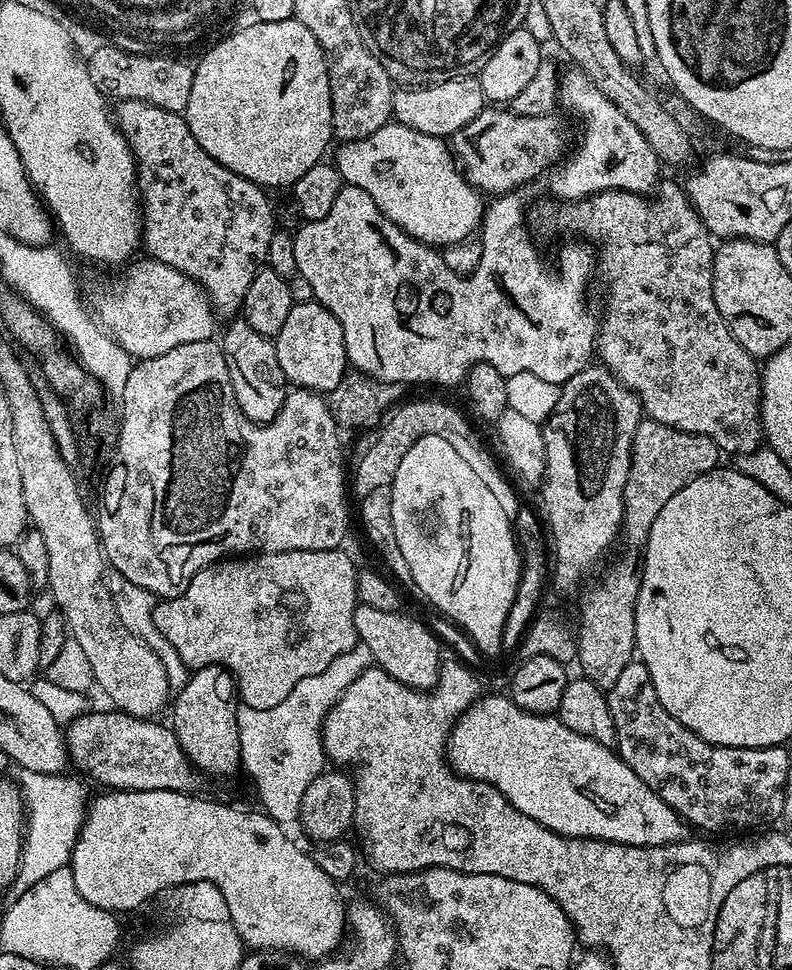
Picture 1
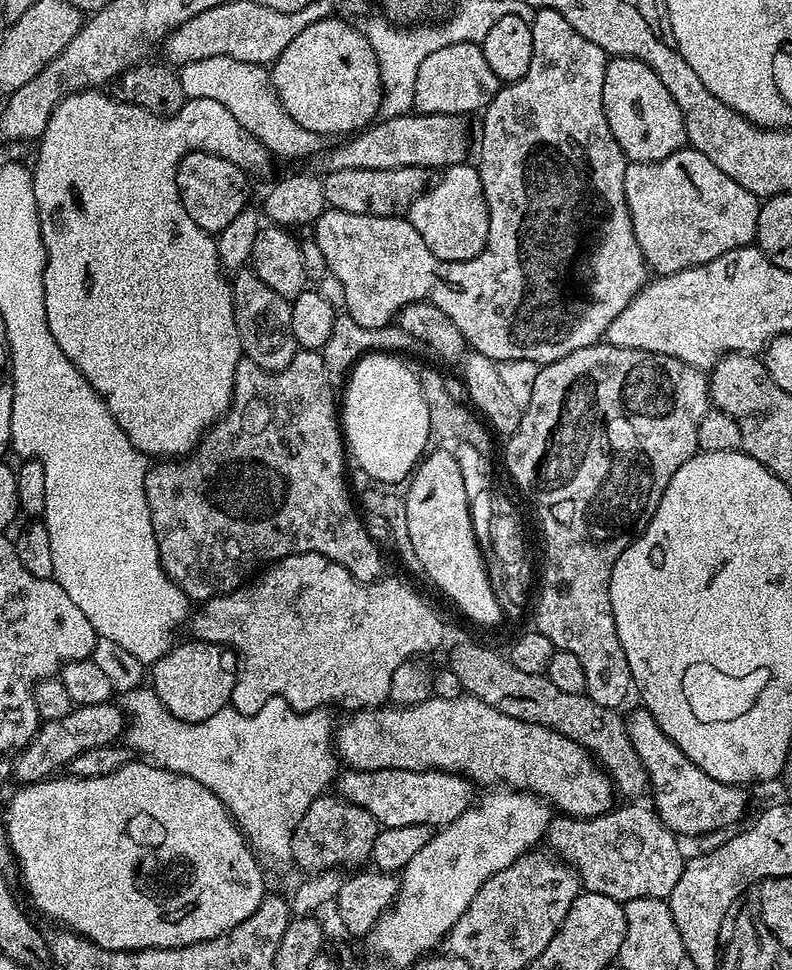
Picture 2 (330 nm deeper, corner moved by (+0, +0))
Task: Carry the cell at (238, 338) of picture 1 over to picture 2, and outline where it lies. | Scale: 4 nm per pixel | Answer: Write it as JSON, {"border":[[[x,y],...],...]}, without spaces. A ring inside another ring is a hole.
{"border":[[[248,266],[237,271],[231,277],[230,283],[241,353],[248,356],[250,362],[258,362],[258,366],[262,366],[262,370],[267,372],[286,370],[286,366],[294,362],[298,351],[290,301],[282,298],[282,294],[270,290],[270,286],[266,286],[266,282],[262,282],[262,278],[258,278],[258,274]]]}

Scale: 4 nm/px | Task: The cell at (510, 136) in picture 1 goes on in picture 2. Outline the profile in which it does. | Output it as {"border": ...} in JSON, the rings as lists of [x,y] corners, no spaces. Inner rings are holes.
{"border":[[[422,168],[394,170],[334,170],[323,177],[328,208],[346,214],[371,216],[404,216],[408,208],[426,191],[429,173]]]}

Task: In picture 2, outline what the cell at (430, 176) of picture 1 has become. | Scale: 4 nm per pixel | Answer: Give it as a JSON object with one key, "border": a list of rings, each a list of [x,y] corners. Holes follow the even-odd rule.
{"border":[[[100,90],[74,92],[64,97],[60,105],[50,114],[50,122],[38,141],[40,149],[36,152],[36,164],[32,168],[34,182],[34,202],[38,206],[38,218],[44,243],[44,305],[46,322],[54,342],[62,346],[62,354],[74,362],[74,366],[94,386],[96,393],[106,402],[110,414],[122,426],[126,438],[134,442],[139,452],[148,458],[183,458],[200,443],[200,437],[227,412],[234,390],[234,370],[240,357],[238,326],[234,322],[234,302],[229,277],[222,271],[217,241],[206,230],[202,230],[186,214],[182,198],[178,194],[178,166],[188,152],[209,152],[234,162],[234,166],[244,169],[249,177],[264,176],[274,163],[266,146],[254,138],[234,119],[234,114],[214,102],[214,98],[185,99],[182,110],[176,116],[155,116],[142,106],[126,104],[115,95],[103,96]]]}

